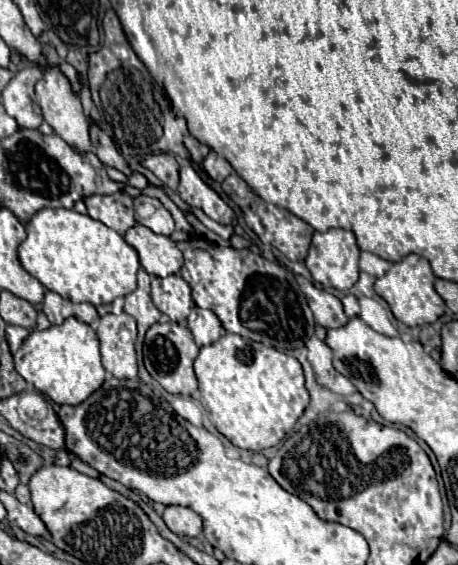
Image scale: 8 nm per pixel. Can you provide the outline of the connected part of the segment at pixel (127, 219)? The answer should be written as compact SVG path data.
M114 192L114 194L104 194L104 196L92 194L82 200L86 204L90 218L100 220L108 228L116 230L120 236L124 236L124 232L136 224L132 198L126 192Z

